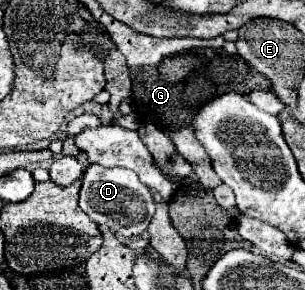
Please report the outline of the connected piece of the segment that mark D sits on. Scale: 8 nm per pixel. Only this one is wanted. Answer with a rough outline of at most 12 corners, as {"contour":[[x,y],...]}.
{"contour":[[89,164],[79,208],[115,236],[141,236],[151,190],[127,168]]}

